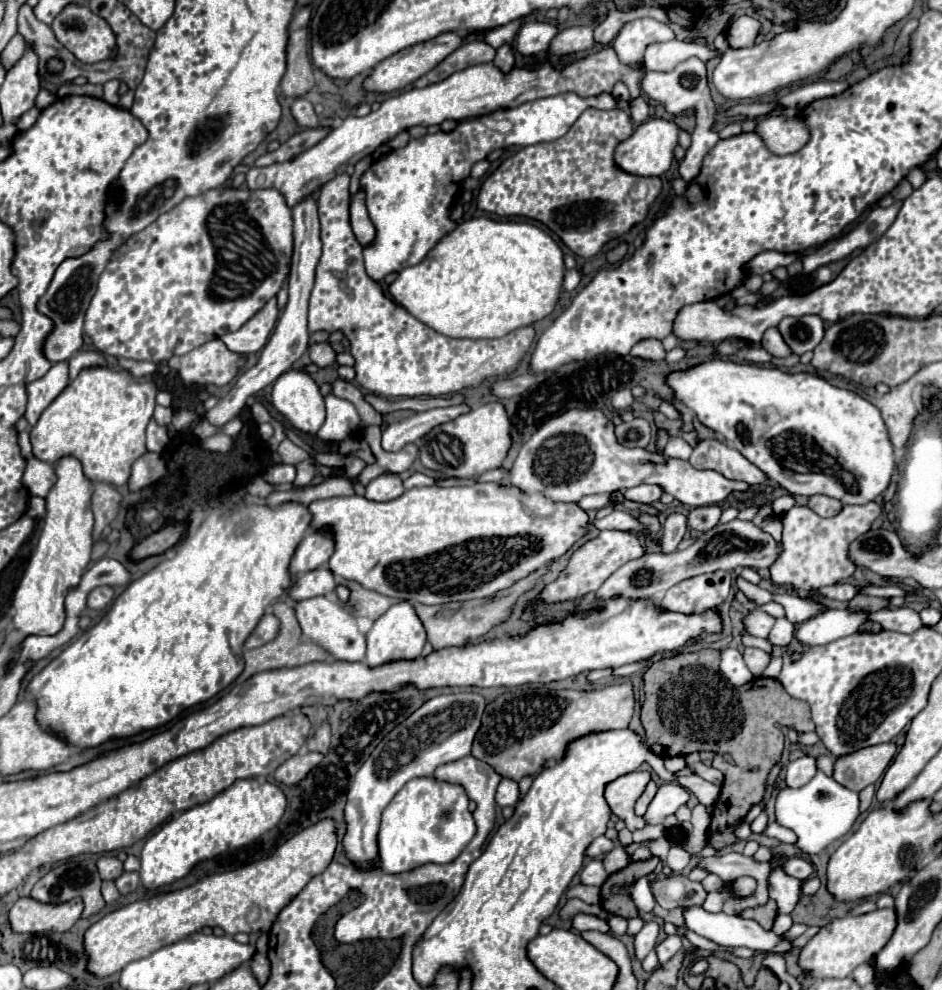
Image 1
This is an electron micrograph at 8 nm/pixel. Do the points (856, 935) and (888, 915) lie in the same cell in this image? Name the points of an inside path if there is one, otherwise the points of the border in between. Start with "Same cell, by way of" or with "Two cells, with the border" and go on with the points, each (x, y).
Same cell, by way of (872, 924)

